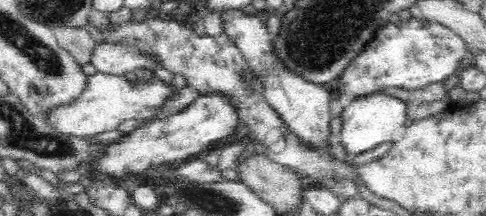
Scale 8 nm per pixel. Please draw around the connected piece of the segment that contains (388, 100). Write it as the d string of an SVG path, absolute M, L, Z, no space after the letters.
M384 92L352 100L345 108L340 116L343 123L340 144L350 156L373 149L387 141L395 142L407 126L409 115L407 103Z

